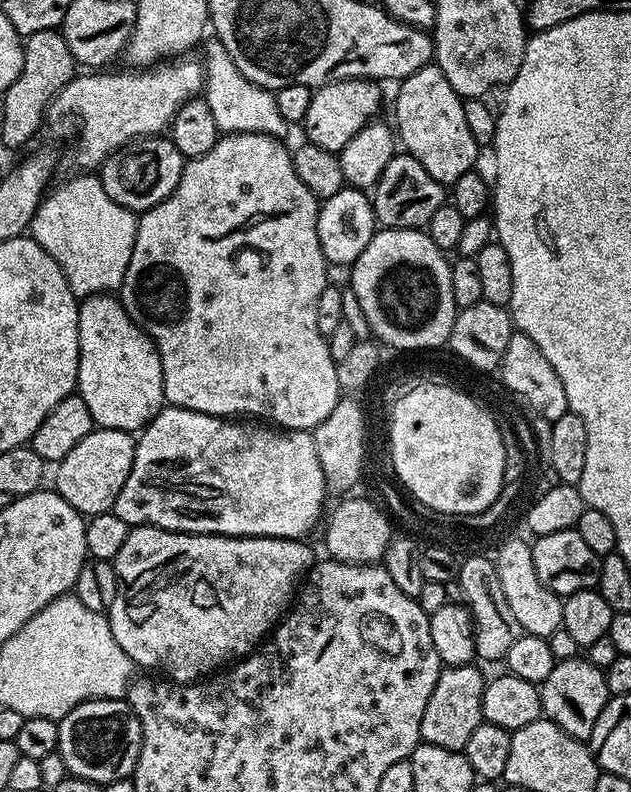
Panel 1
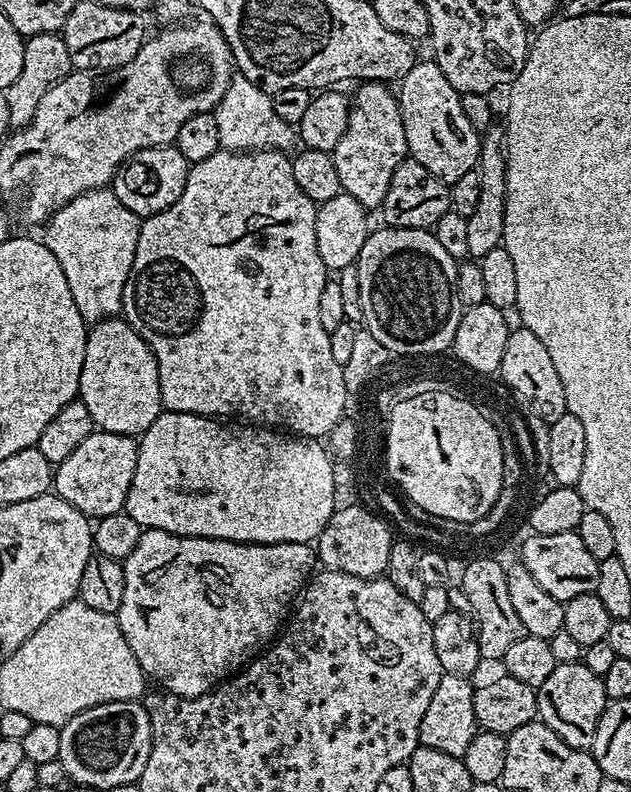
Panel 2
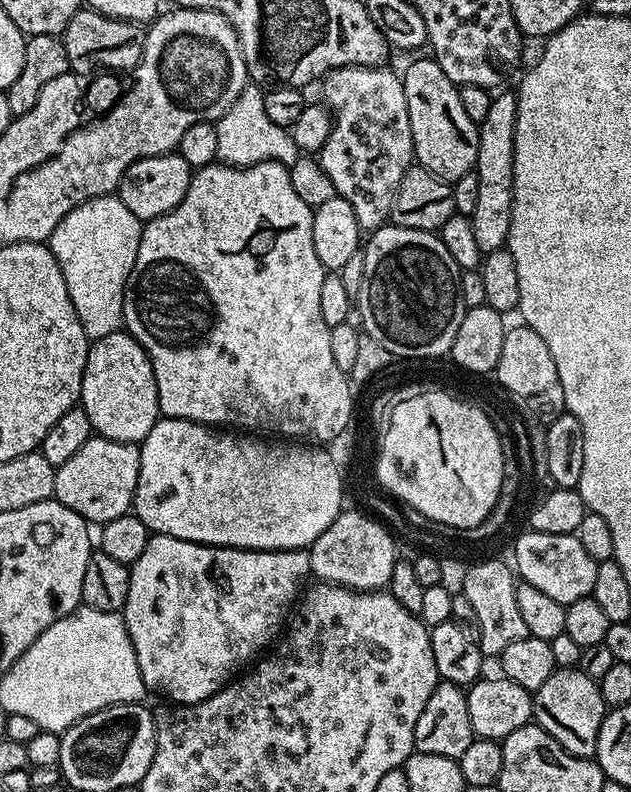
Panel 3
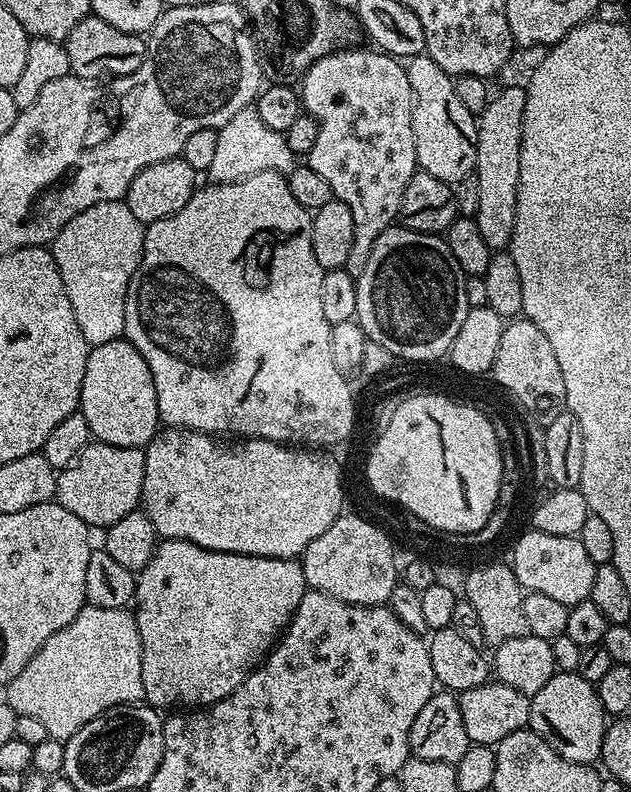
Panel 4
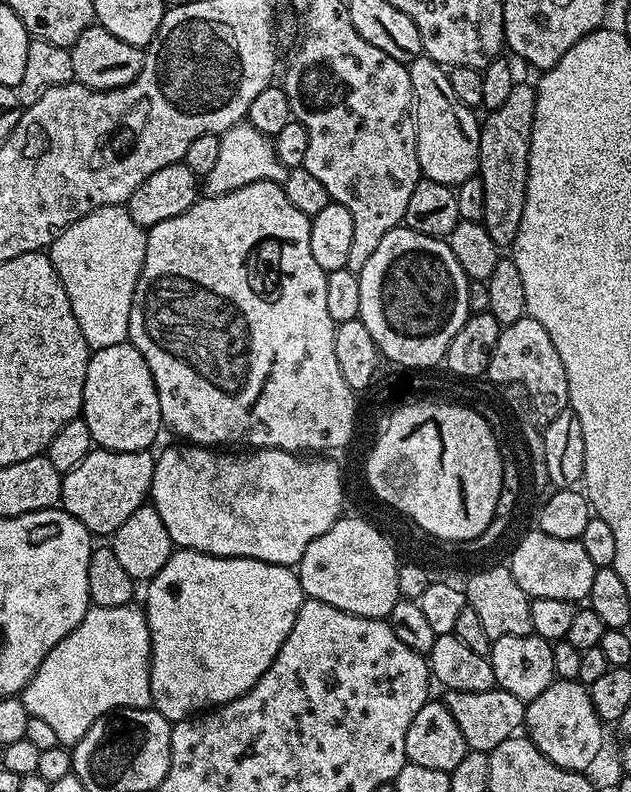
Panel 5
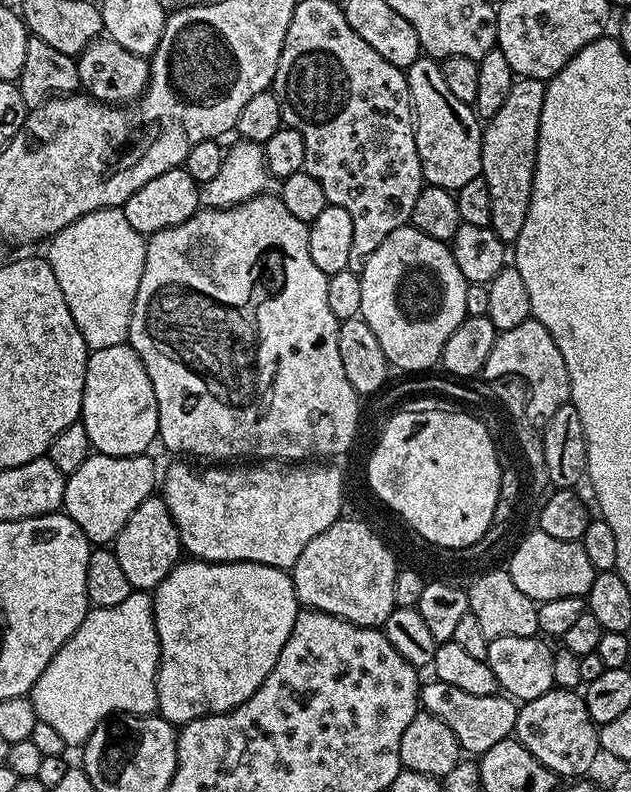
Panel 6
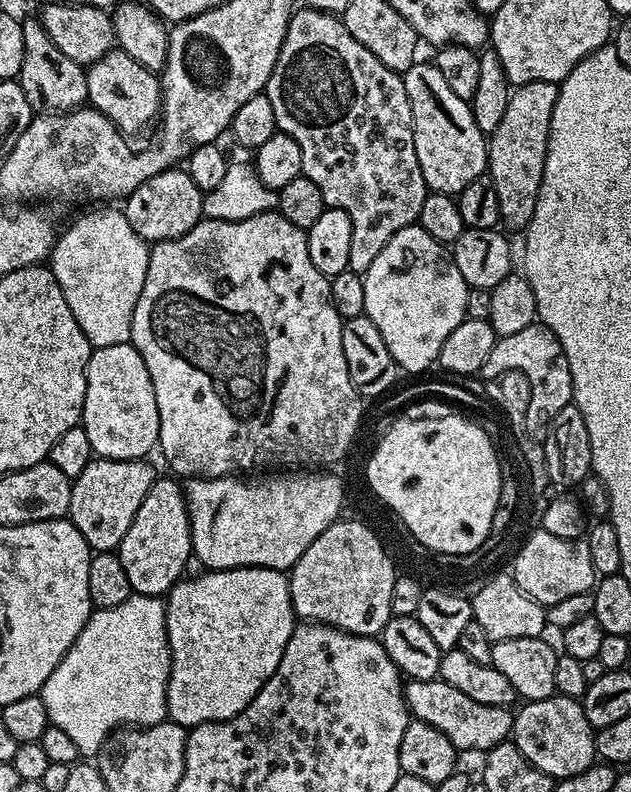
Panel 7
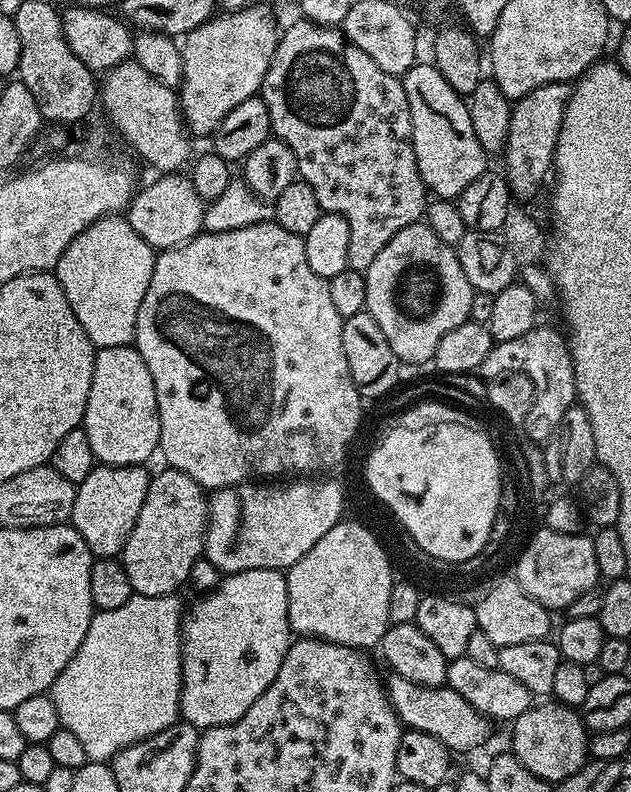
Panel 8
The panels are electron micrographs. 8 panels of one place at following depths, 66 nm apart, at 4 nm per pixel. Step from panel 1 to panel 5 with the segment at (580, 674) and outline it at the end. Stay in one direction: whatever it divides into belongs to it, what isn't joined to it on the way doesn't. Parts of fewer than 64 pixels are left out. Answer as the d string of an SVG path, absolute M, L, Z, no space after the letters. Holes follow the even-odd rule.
M555 679L546 690L542 690L542 694L538 694L538 698L527 701L522 728L550 762L566 770L588 770L604 748L605 721L598 718L588 688L579 680Z

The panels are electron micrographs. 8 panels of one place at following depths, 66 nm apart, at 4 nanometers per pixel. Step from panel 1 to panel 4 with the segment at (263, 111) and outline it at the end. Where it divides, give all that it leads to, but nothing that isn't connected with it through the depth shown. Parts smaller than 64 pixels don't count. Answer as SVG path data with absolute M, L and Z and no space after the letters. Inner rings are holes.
M249 106L238 110L226 126L218 129L218 147L214 159L210 161L207 175L213 181L229 184L242 178L250 178L250 174L263 172L281 172L288 176L298 166L298 158L290 150L283 132L270 130L262 118L258 118L255 107Z

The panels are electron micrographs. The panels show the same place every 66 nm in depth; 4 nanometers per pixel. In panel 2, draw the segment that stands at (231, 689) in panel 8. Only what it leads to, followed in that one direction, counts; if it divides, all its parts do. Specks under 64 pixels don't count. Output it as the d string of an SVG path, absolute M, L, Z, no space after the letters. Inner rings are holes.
M145 528L141 531L138 544L134 546L134 550L130 550L130 554L122 562L124 566L122 606L114 615L116 621L120 624L120 629L130 646L130 650L134 650L134 658L138 658L138 666L142 666L145 677L149 681L157 680L161 684L157 685L165 693L173 696L201 696L209 692L211 688L216 687L217 684L241 671L281 631L298 593L307 585L313 575L314 567L312 568L312 563L315 565L317 560L318 557L311 543L240 544L237 540L210 540L207 536L176 536L173 532L166 530Z

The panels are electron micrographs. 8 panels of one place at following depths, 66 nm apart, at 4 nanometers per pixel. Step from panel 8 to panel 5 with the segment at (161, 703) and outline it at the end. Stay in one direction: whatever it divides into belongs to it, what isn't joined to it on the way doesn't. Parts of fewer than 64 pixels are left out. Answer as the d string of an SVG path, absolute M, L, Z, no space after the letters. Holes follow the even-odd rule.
M135 603L122 606L89 607L88 613L42 658L42 666L30 678L24 687L22 699L29 716L42 718L58 734L58 745L74 746L94 726L98 718L107 712L115 712L117 708L146 708L152 703L150 694L150 630L144 617L143 607Z

